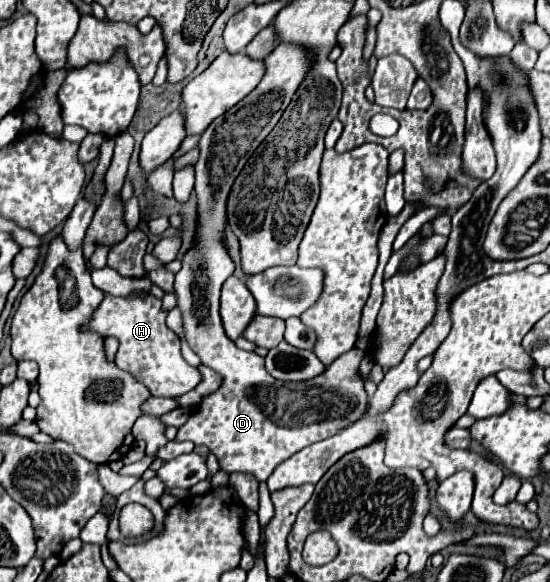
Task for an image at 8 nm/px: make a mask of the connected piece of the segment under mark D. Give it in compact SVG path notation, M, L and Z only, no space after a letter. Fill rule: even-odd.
M280 43L266 59L264 59L264 77L258 83L258 87L244 97L240 103L236 103L232 109L228 109L224 115L216 117L208 129L204 131L204 137L200 137L200 157L196 161L196 197L198 197L198 221L196 221L196 237L194 245L190 247L188 255L182 259L182 269L176 273L174 281L174 293L178 297L178 307L182 311L182 323L184 333L190 349L200 357L202 365L212 367L220 377L220 387L202 397L200 405L196 405L188 417L188 421L178 429L178 435L174 441L192 441L194 445L206 445L218 459L222 471L226 473L250 473L258 481L266 481L274 467L294 455L296 451L322 441L326 437L336 435L340 429L352 425L358 421L368 405L368 395L364 391L362 379L358 379L358 365L364 357L364 351L354 347L350 353L344 353L338 357L326 371L310 381L296 381L286 383L278 381L268 375L264 367L264 359L256 355L254 351L242 351L234 345L232 339L226 337L220 317L220 289L224 281L234 273L234 261L228 253L228 247L224 243L224 231L226 231L226 199L230 195L230 187L250 155L256 151L256 147L266 139L266 135L274 129L278 119L282 117L284 109L288 107L294 91L300 85L300 47L290 43Z

